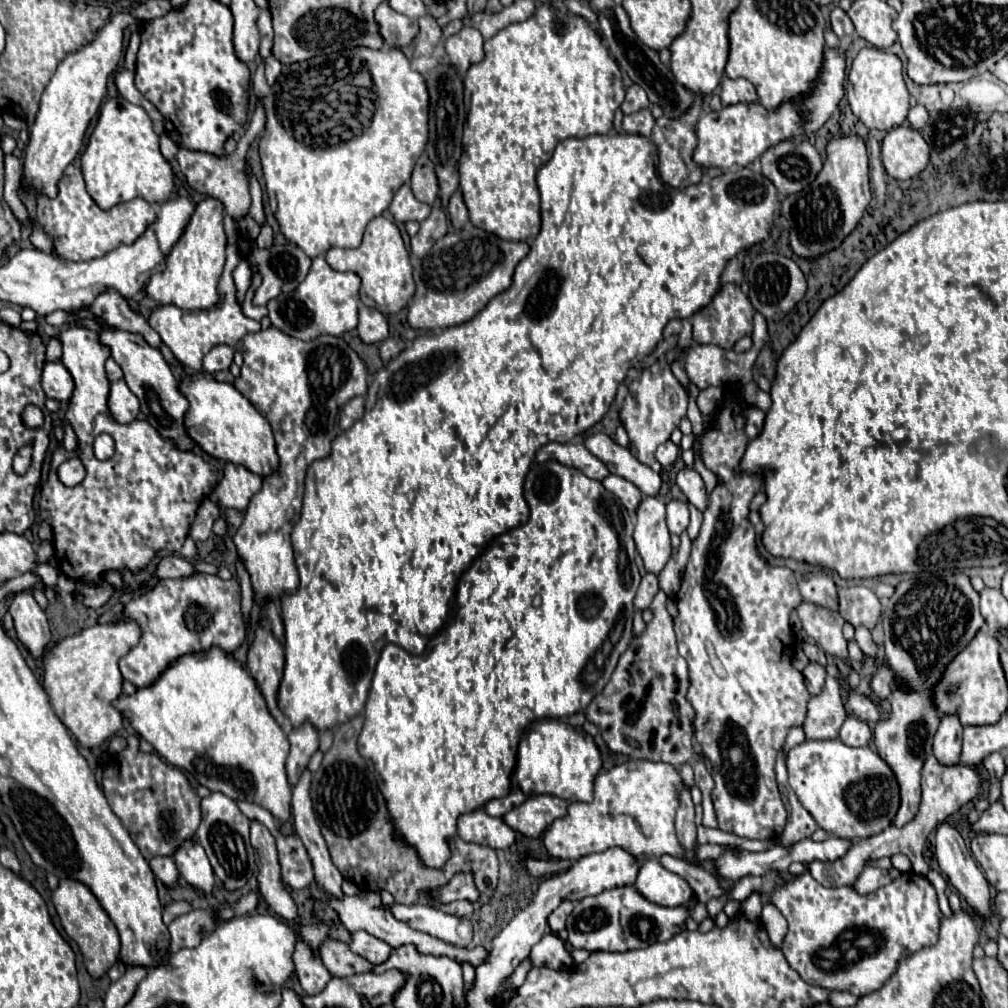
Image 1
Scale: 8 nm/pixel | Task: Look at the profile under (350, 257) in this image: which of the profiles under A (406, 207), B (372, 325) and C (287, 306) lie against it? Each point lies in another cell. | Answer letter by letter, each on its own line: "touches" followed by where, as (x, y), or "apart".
A: touches (392, 218)
B: touches (373, 307)
C: touches (346, 271)

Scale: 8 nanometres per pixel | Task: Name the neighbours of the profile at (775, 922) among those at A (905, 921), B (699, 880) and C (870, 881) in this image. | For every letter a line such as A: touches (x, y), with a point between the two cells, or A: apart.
A: touches (783, 916)
B: apart
C: apart

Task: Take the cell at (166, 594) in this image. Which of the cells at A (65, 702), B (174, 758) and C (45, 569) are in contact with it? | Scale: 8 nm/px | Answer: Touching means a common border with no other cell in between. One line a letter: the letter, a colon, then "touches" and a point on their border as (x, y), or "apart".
A: touches (133, 647)
B: touches (185, 655)
C: apart

